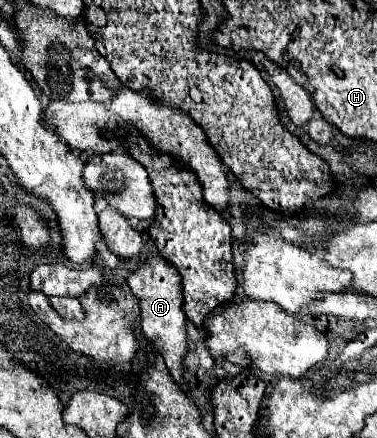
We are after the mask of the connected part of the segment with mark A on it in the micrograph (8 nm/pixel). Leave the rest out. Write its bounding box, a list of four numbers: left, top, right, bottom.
[126,254,190,394]

